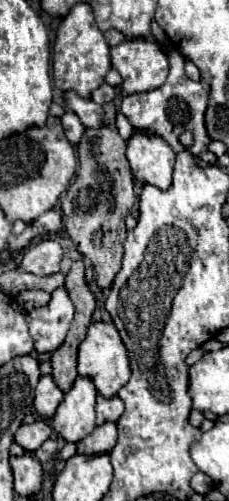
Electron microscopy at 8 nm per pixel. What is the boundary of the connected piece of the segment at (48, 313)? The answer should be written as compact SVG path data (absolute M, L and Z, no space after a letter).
M64 286L52 292L52 300L46 306L28 312L28 328L34 340L34 350L38 354L52 354L56 348L60 348L66 338L72 316L74 306Z

